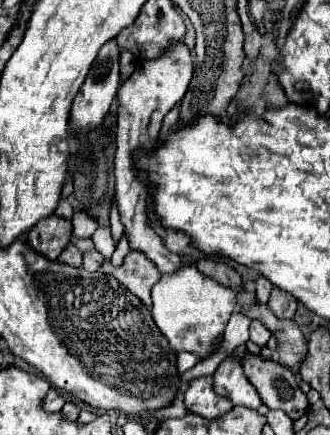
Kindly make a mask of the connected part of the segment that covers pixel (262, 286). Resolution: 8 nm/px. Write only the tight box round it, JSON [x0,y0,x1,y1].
[256,276,272,302]

